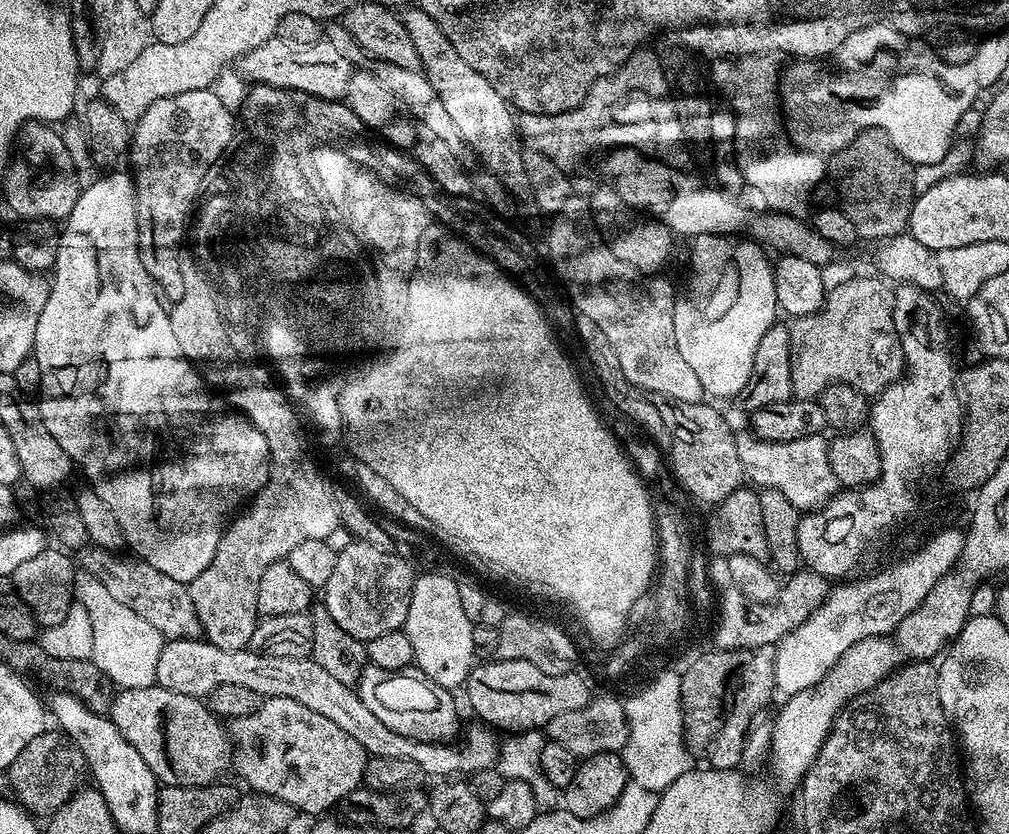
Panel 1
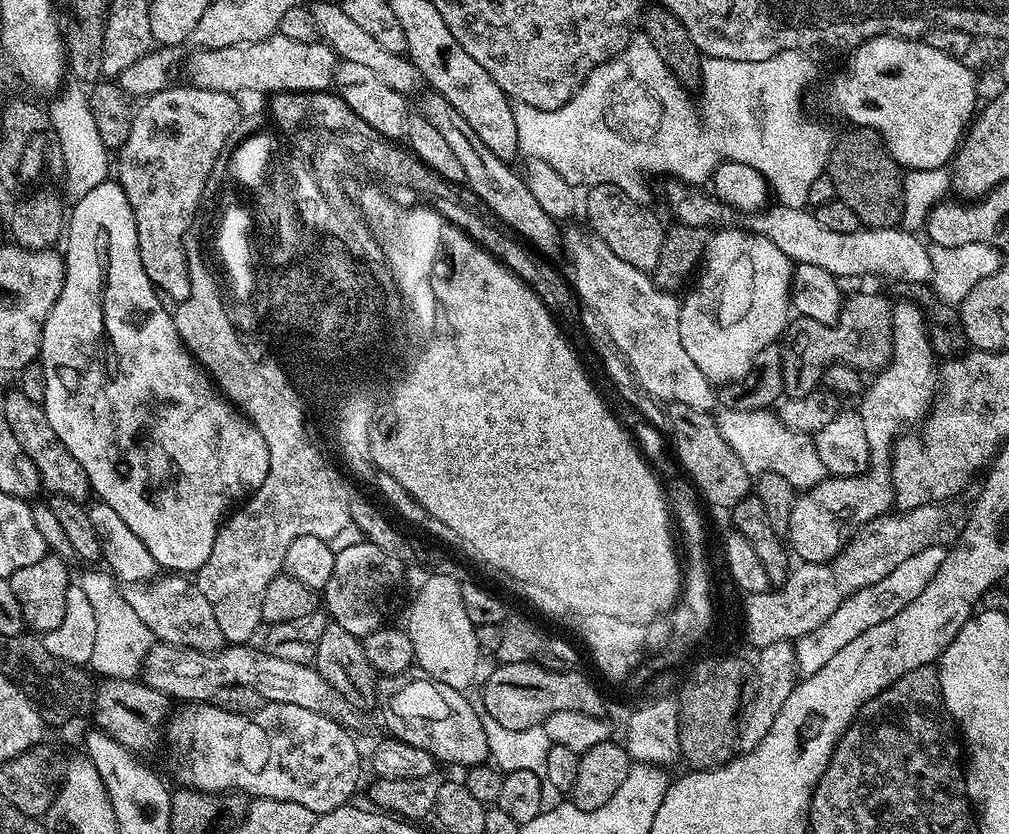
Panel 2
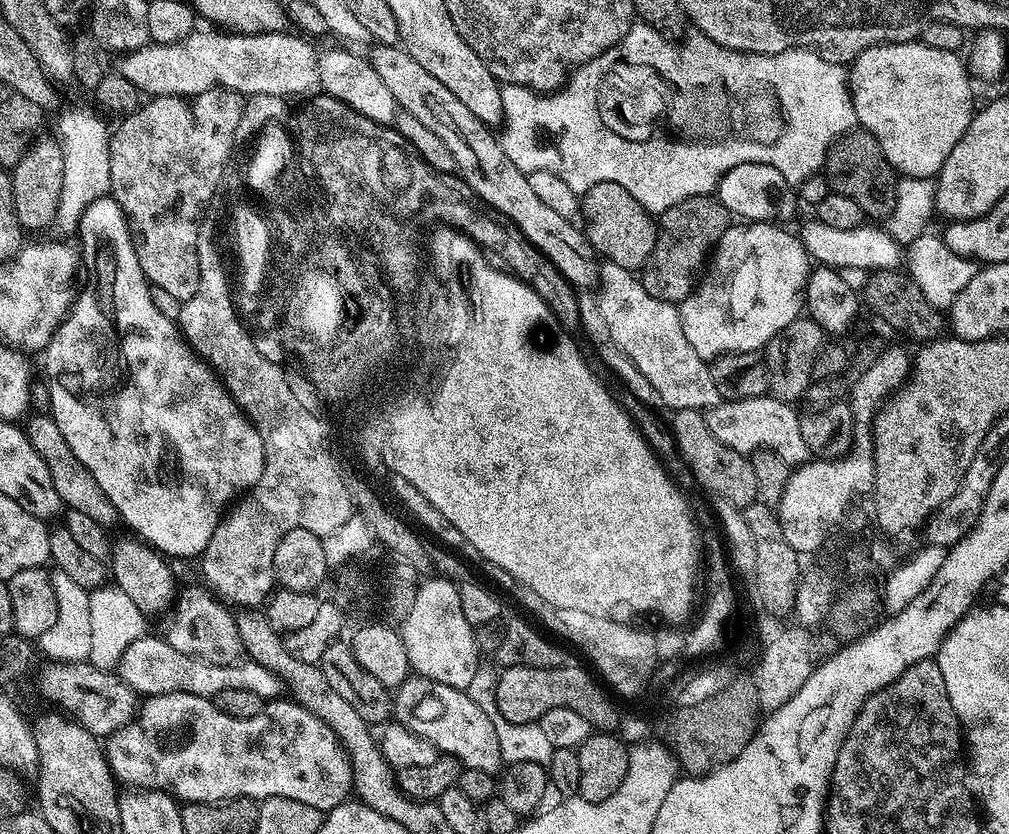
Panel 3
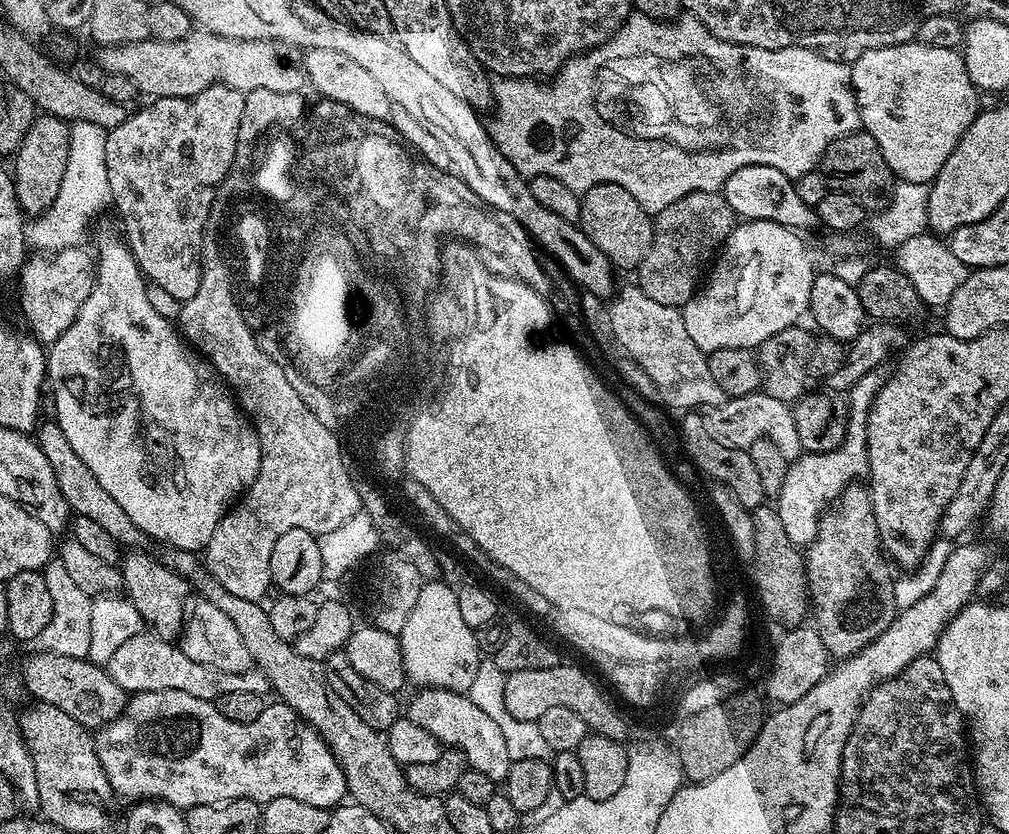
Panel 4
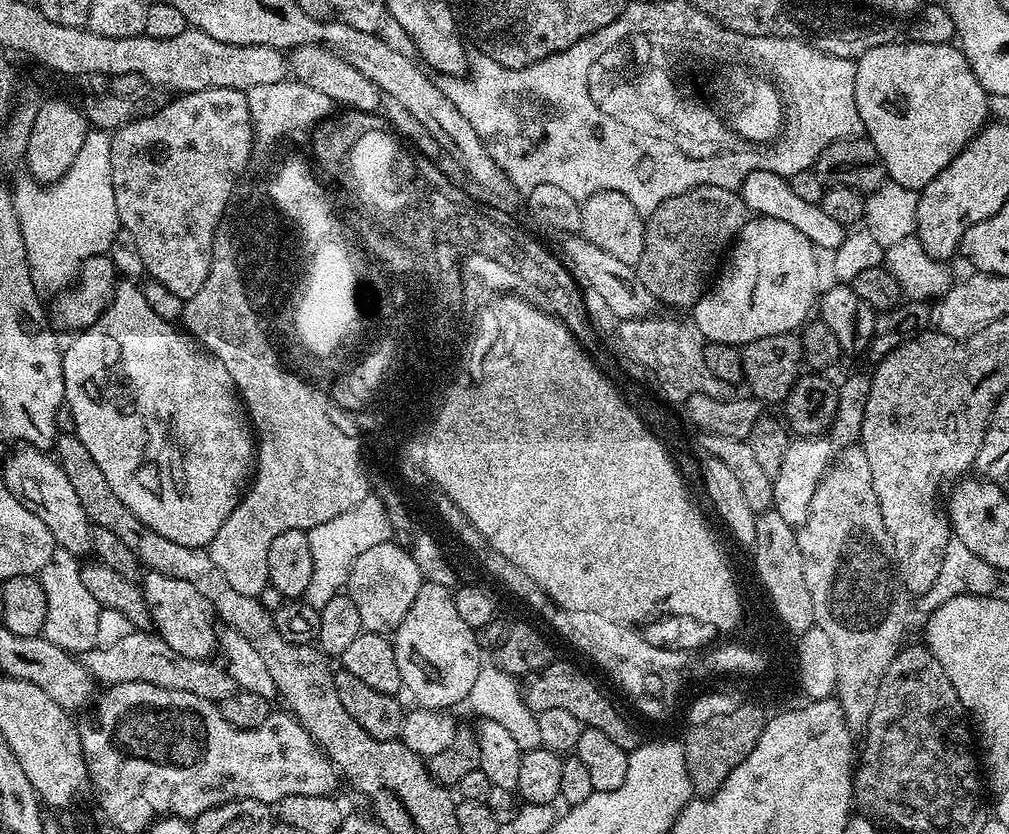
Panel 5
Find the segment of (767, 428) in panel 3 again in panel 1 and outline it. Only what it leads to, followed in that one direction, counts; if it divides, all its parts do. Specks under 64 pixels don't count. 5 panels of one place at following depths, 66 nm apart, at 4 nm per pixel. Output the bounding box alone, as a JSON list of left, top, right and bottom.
[736,434,840,512]

